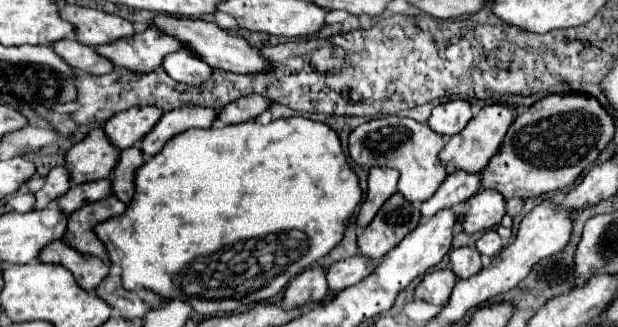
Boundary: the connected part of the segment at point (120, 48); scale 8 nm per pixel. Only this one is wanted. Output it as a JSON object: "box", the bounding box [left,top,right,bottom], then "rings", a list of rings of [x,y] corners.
{"box":[95,28,183,72],"rings":[[[147,28],[141,34],[121,38],[103,46],[95,46],[97,54],[107,58],[117,68],[127,68],[131,72],[151,72],[161,66],[163,58],[175,50],[183,48],[175,38]]]}

